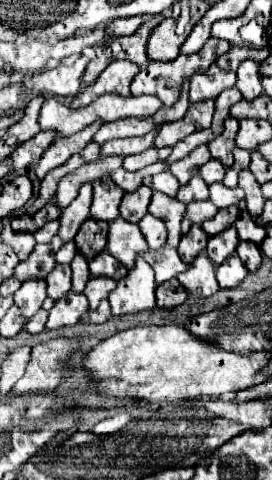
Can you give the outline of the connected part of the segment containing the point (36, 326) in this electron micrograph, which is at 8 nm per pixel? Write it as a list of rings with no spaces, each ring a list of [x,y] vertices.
[[[43,308],[39,309],[29,321],[27,321],[27,325],[25,325],[25,329],[29,331],[29,333],[41,333],[43,329],[45,329],[45,323],[48,320],[48,311],[45,311]]]

